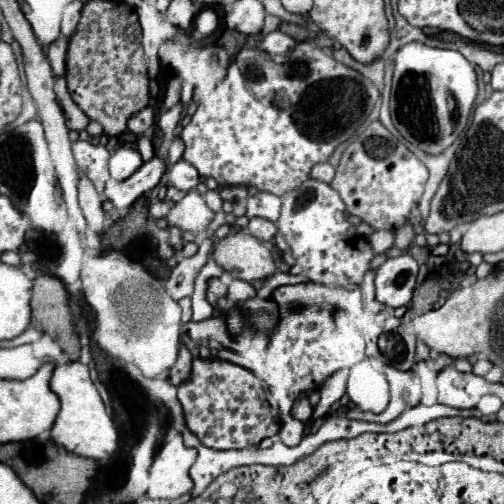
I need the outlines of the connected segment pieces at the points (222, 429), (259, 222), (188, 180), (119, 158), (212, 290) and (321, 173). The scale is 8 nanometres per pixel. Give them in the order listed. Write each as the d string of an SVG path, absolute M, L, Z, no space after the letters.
M194 358L192 360L192 374L188 380L184 380L178 386L178 402L184 410L184 420L188 430L208 448L214 450L232 450L232 448L246 448L246 446L258 446L264 438L272 438L278 434L282 420L278 408L274 408L268 402L268 388L260 376L256 376L252 370L242 368L238 364L232 364L228 360L220 358Z
M252 218L248 224L248 230L254 238L258 238L262 242L270 242L276 236L276 226L264 218Z
M178 160L176 164L170 166L168 182L170 182L174 188L178 188L178 190L188 192L188 190L192 190L192 188L198 186L198 182L200 182L200 174L198 174L198 170L196 170L190 162L186 162L186 160Z
M118 148L110 156L110 176L114 180L126 180L130 178L140 166L142 166L142 156L134 148Z
M212 278L208 280L208 290L206 290L206 298L210 304L218 304L218 298L222 298L226 294L226 284L220 282L220 278Z
M328 162L316 164L316 166L312 168L310 176L316 178L316 180L322 180L322 182L332 182L332 178L334 178L334 166L330 166Z

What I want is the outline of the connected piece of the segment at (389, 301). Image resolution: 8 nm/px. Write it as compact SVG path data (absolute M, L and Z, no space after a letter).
M410 254L388 258L380 268L376 268L376 300L390 310L408 306L414 296L416 276L418 262Z

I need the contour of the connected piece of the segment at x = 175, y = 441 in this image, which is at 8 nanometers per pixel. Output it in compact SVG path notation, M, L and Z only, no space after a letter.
M170 430L166 444L160 448L152 462L152 488L150 498L174 500L192 490L188 476L190 466L196 460L196 450L182 444L182 436Z

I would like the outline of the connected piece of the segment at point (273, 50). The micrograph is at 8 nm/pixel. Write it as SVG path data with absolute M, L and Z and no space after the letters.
M276 30L276 32L270 32L260 44L258 48L268 52L268 54L284 54L288 50L292 50L292 46L296 46L296 40L290 38L288 34Z

